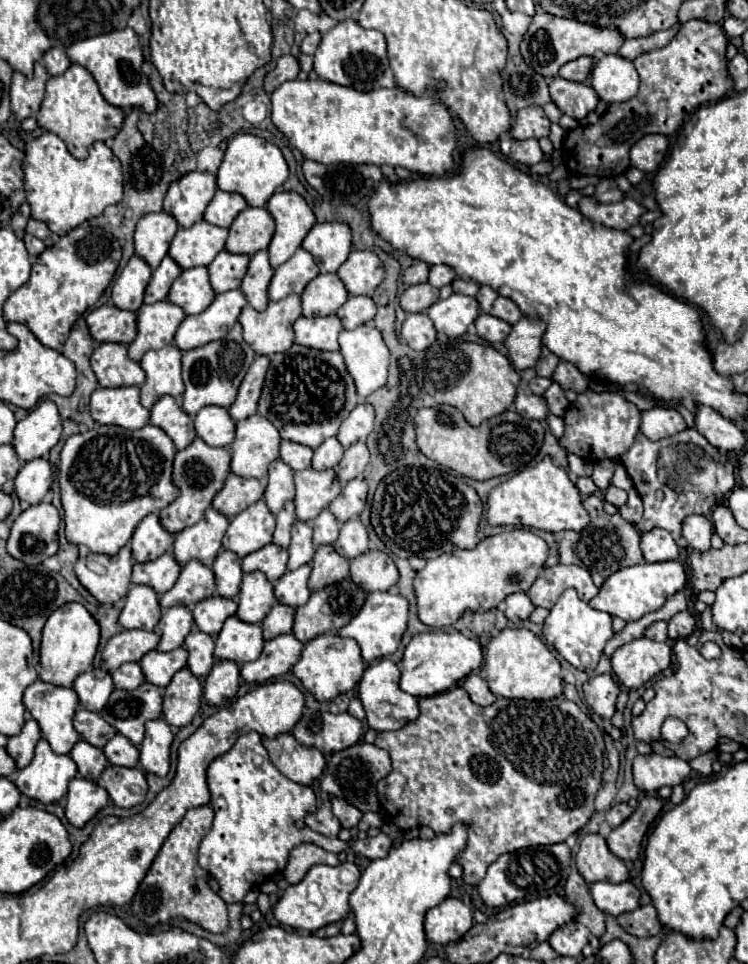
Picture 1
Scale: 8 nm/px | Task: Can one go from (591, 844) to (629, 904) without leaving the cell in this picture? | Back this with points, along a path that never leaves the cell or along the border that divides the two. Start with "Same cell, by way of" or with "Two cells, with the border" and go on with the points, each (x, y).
Two cells, with the border (589, 884), (597, 883), (598, 881), (611, 881), (612, 883), (623, 883), (631, 879)

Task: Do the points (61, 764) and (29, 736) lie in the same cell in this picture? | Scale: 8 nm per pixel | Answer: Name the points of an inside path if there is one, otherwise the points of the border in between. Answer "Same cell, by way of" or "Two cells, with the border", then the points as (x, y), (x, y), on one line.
Two cells, with the border (18, 770), (24, 769), (24, 767), (27, 767), (32, 762), (32, 759), (34, 758), (36, 745), (38, 744), (38, 741), (40, 741), (41, 738)

